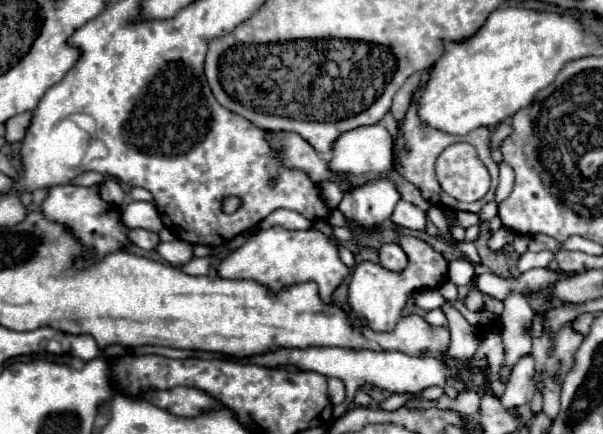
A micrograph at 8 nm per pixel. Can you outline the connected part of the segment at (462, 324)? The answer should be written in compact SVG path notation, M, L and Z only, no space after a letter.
M446 303L442 309L444 309L446 317L450 319L450 331L452 331L452 345L446 351L446 359L450 359L452 363L456 359L464 361L470 355L474 355L474 351L478 347L478 337L474 333L474 327L450 303Z

